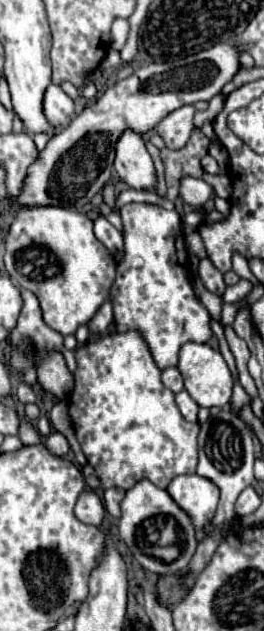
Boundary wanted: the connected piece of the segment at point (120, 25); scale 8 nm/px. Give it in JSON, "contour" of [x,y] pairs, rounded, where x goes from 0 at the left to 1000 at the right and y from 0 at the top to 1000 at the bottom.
{"contour":[[[447,29],[447,32],[424,38],[417,60],[424,60],[424,70],[470,70],[477,60],[485,60],[485,32]]]}

